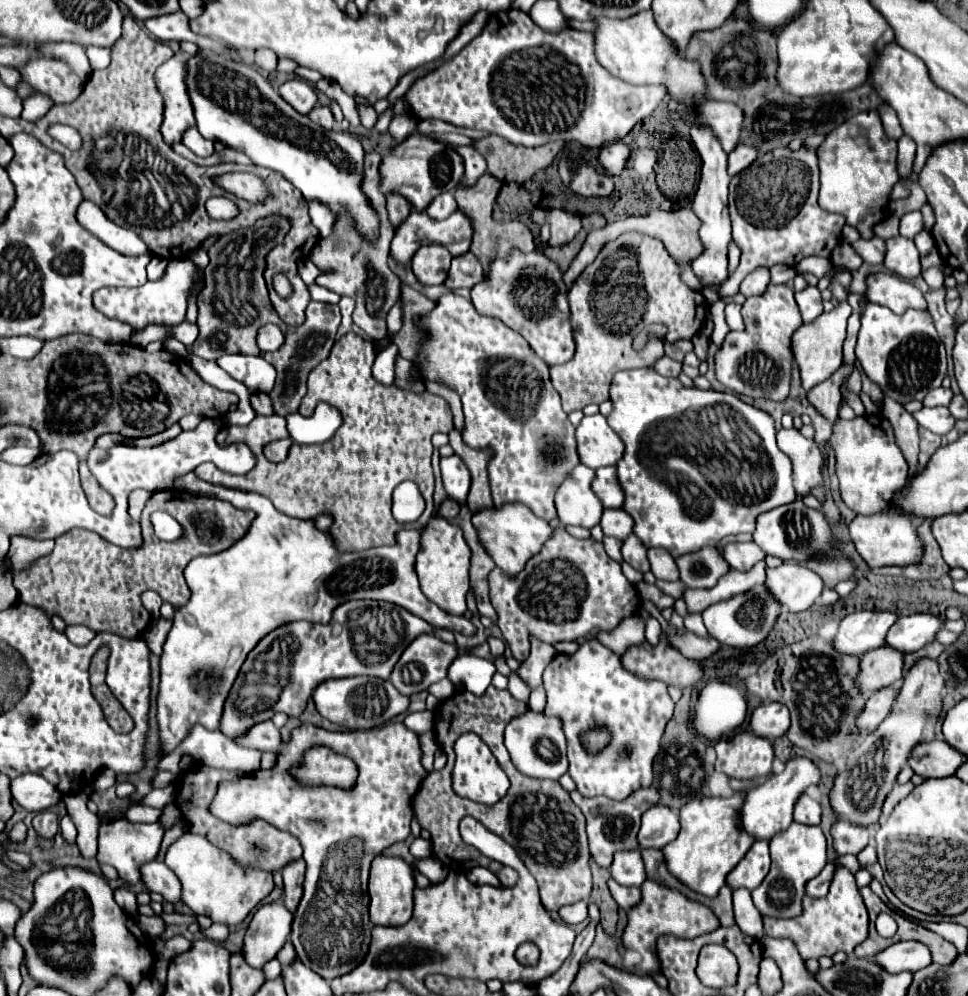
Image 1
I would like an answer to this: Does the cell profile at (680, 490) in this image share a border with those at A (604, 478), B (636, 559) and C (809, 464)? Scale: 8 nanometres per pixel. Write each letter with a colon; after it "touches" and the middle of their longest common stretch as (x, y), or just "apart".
A: touches (619, 485)
B: touches (640, 541)
C: touches (789, 459)

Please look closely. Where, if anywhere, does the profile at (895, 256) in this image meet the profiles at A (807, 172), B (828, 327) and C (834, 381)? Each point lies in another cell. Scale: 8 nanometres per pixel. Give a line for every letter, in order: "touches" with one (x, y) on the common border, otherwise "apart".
A: apart
B: apart
C: apart

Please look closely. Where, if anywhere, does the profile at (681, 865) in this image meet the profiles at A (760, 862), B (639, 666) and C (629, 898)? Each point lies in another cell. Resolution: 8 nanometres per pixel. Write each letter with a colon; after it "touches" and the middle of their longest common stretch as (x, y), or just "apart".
A: touches (738, 861)
B: apart
C: apart

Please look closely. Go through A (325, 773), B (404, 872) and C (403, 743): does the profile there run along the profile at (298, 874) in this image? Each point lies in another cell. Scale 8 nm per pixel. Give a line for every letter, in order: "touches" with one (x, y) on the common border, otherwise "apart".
A: apart
B: apart
C: touches (303, 882)

